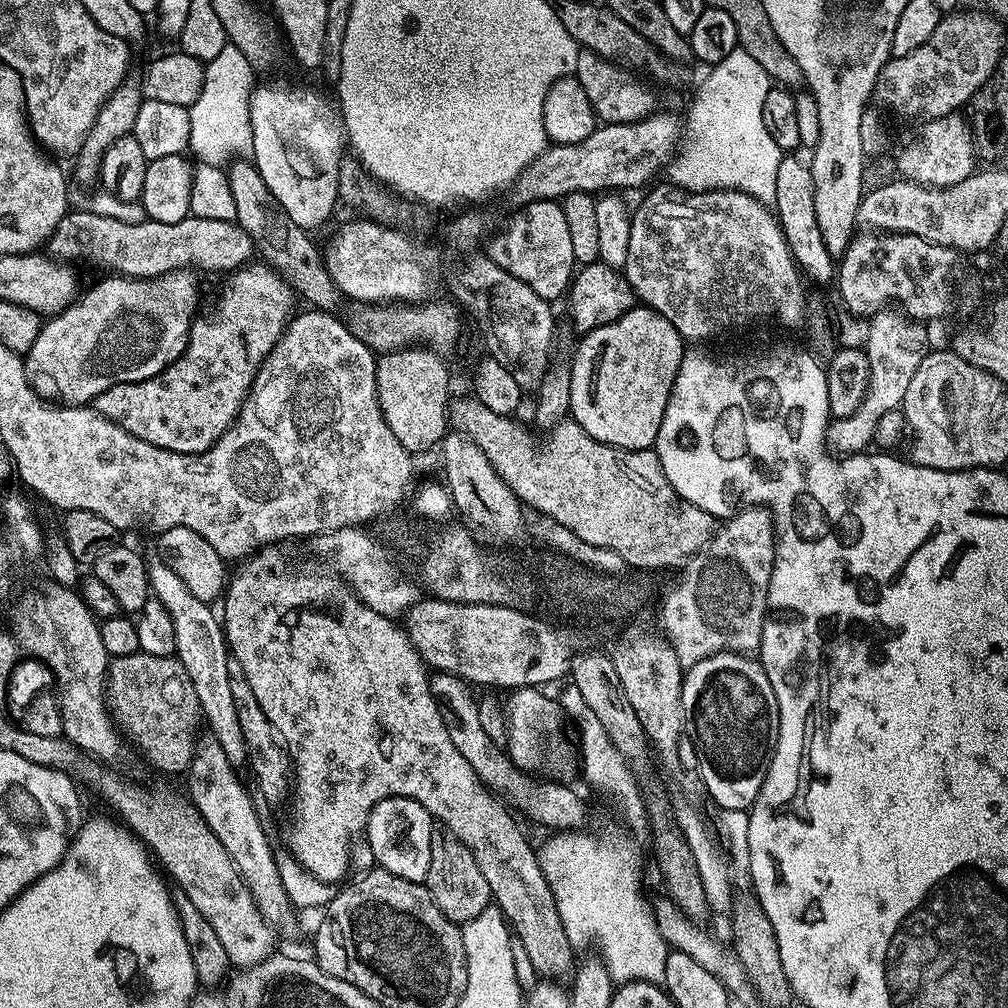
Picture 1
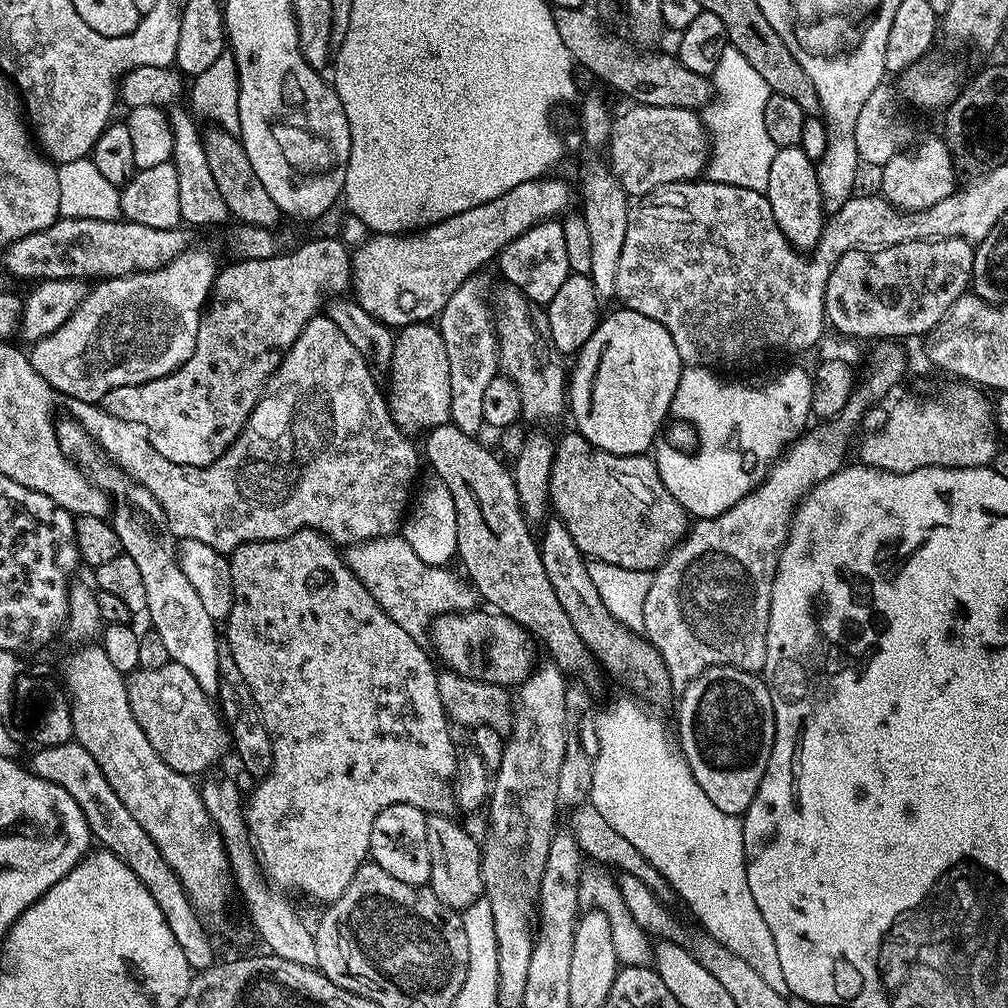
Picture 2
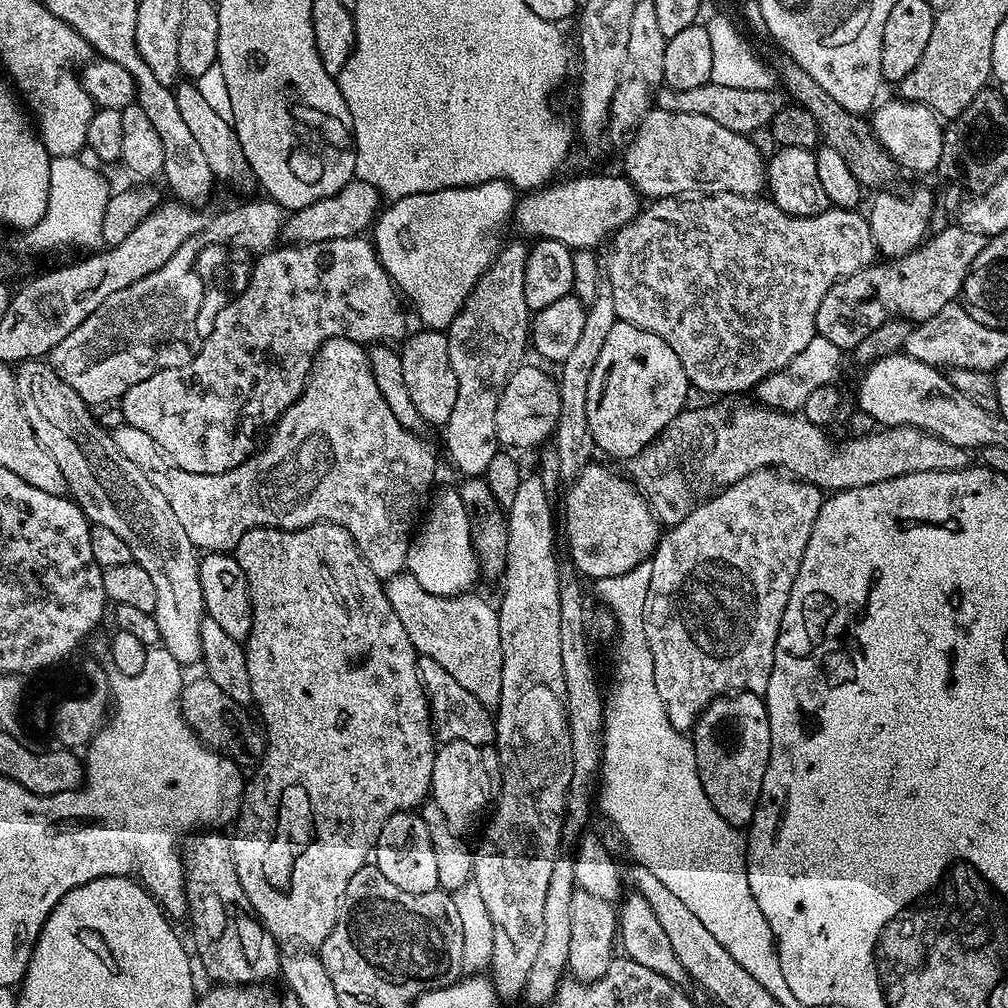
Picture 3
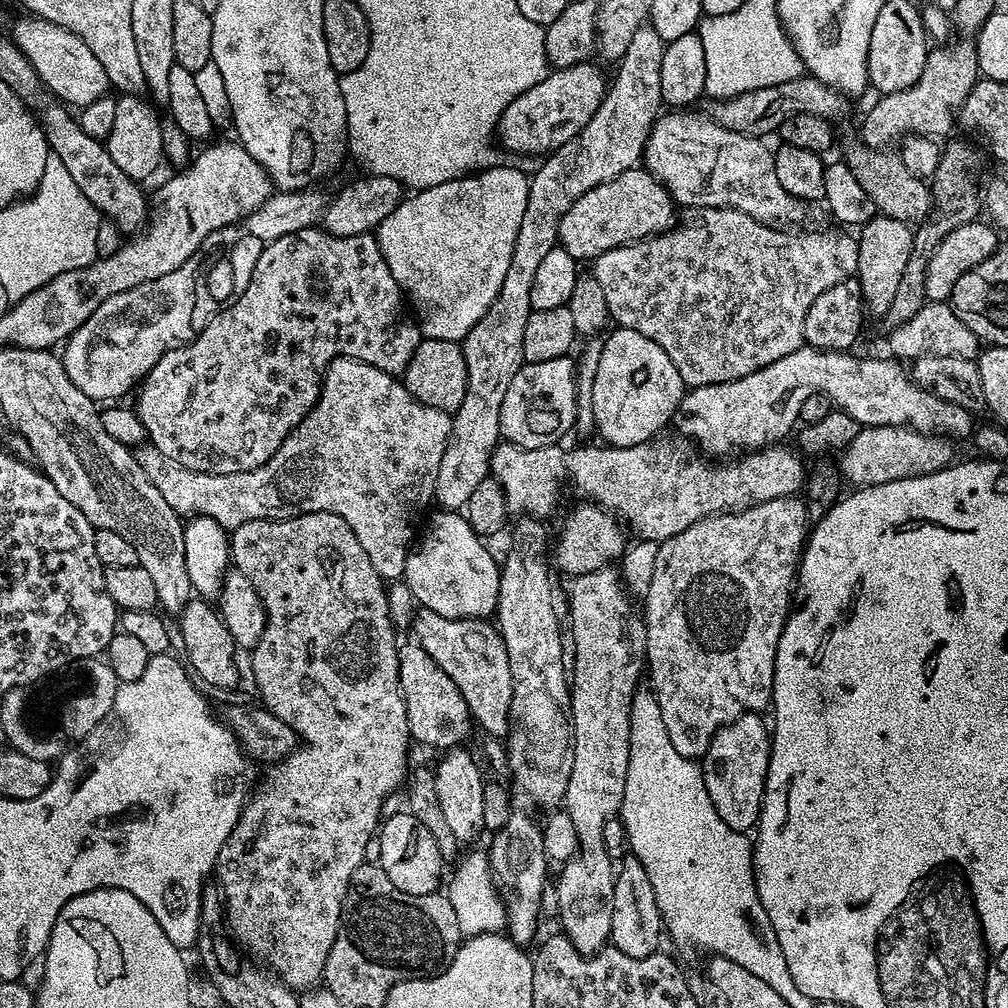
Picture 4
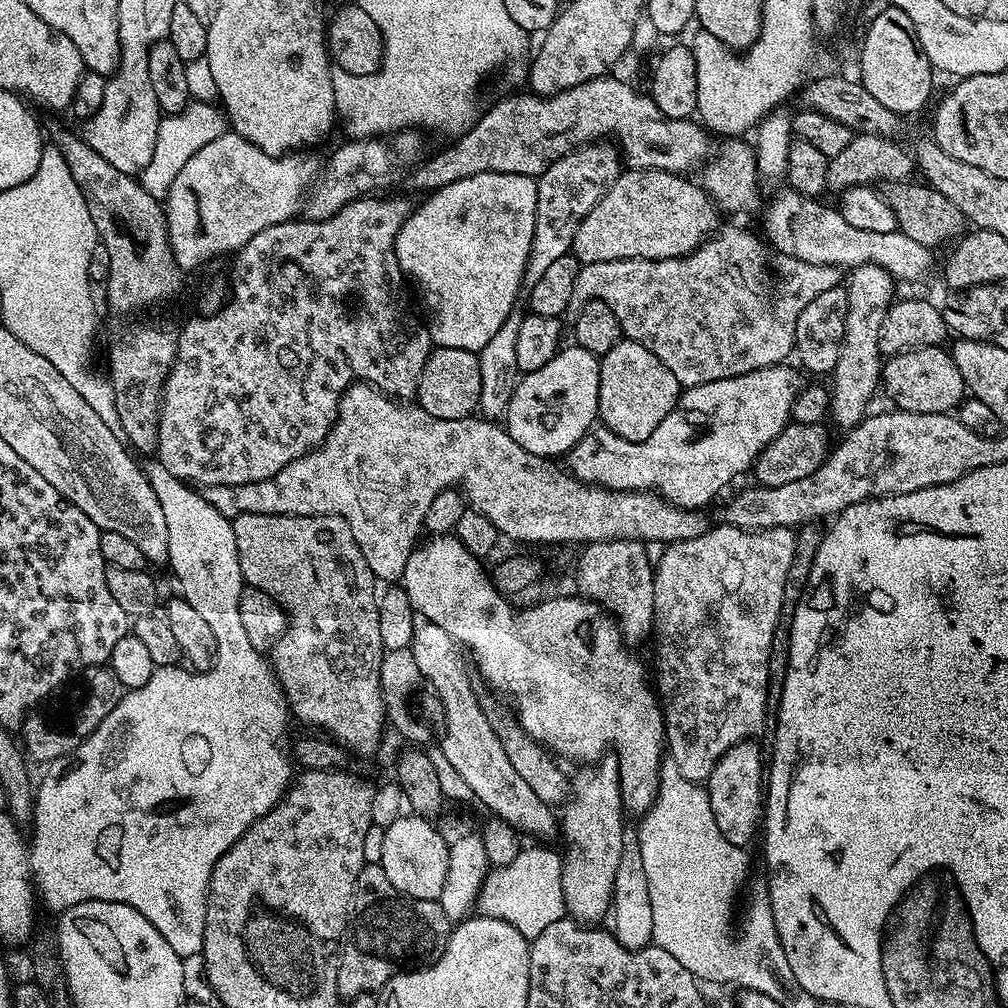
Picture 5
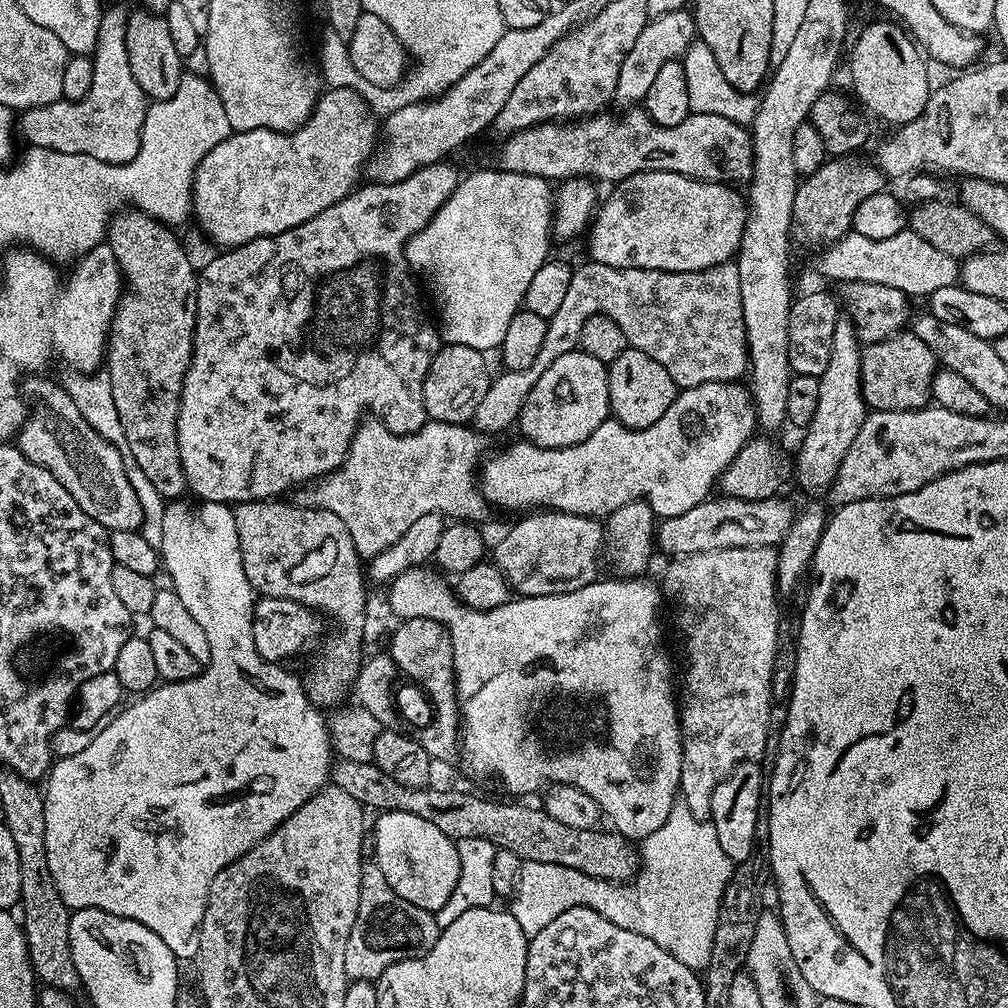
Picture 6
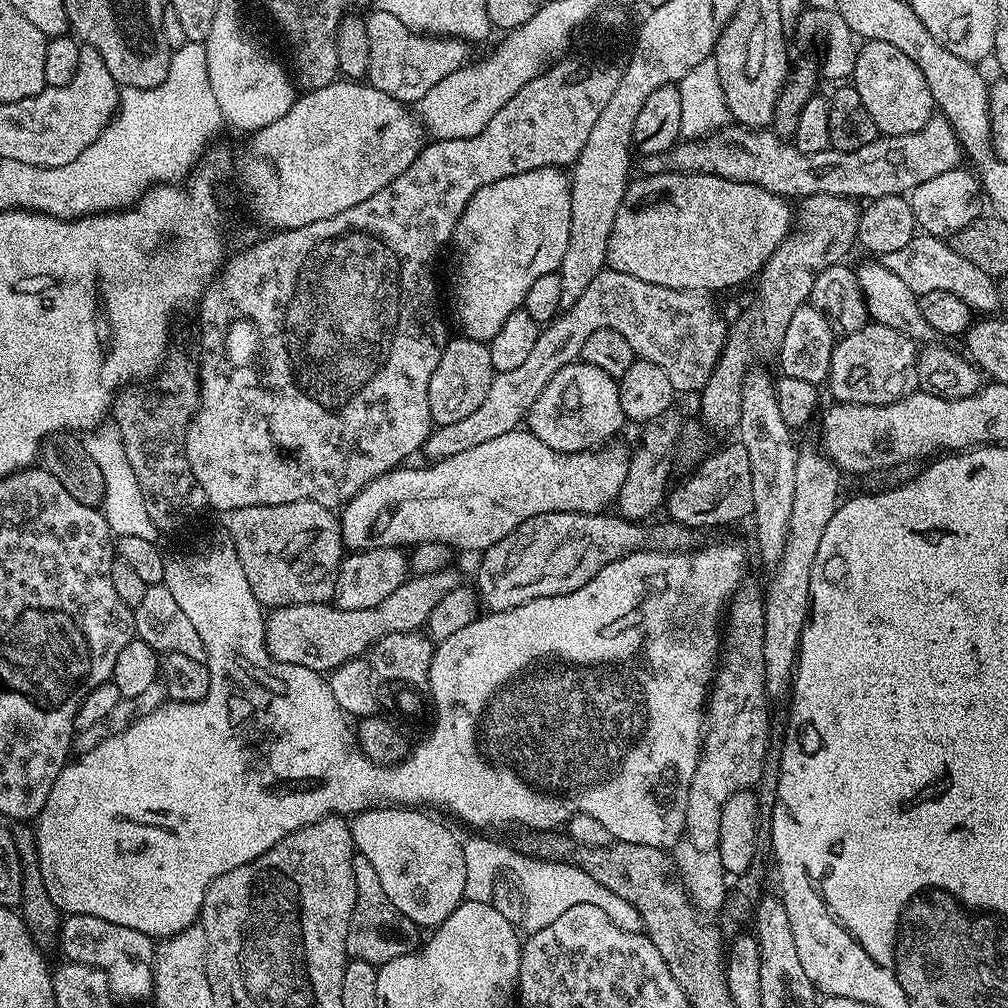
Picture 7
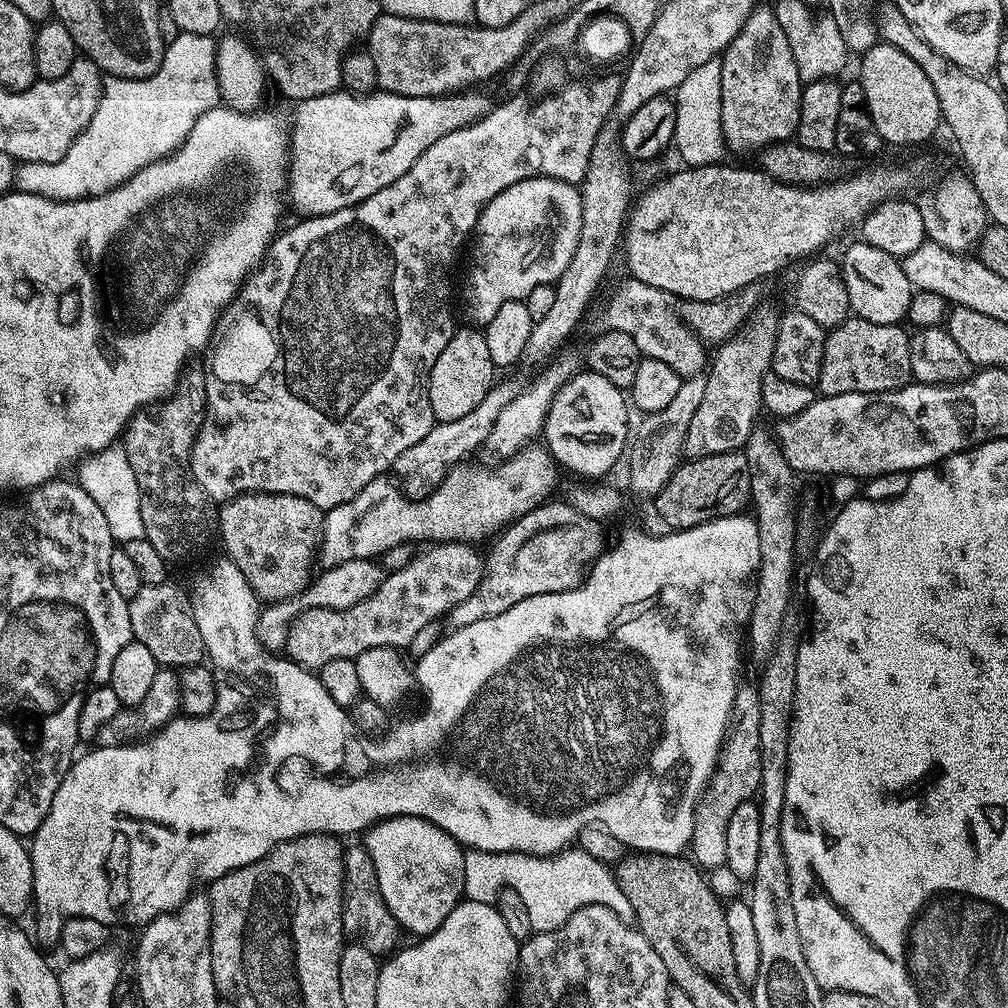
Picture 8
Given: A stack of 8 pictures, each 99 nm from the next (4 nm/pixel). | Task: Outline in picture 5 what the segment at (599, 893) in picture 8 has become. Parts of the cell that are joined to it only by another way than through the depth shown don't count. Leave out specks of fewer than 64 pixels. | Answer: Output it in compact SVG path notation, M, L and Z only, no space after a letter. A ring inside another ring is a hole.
M522 848L509 866L493 867L484 878L476 901L477 911L486 917L506 921L531 940L551 923L565 917L567 907L562 888L563 859L546 848Z

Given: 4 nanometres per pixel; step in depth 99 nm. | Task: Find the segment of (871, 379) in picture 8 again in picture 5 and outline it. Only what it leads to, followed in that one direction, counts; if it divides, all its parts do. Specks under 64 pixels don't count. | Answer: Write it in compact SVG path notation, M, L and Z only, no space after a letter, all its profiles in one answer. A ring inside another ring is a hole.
M940 346L915 348L883 361L882 388L892 395L896 403L893 405L899 411L951 413L966 398L966 377L960 373L958 366L954 366L951 351Z

